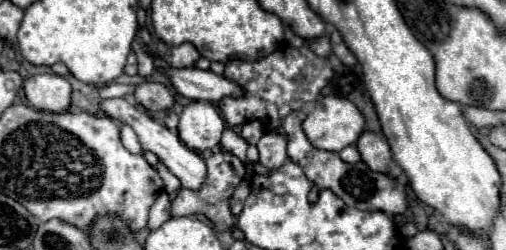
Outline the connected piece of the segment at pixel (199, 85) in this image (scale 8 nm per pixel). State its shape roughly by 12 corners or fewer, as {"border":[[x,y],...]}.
{"border":[[162,59],[174,91],[190,101],[218,103],[242,95],[240,85],[212,71],[174,69]]}

